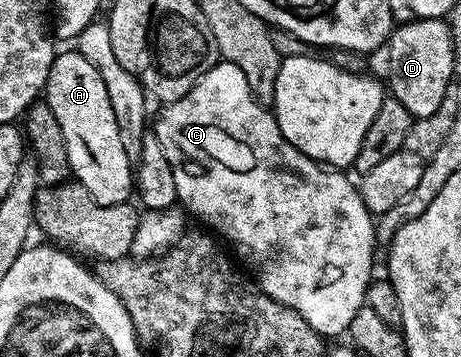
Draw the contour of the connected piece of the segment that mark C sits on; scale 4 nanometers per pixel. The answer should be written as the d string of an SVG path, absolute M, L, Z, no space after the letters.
M217 60L215 67L206 71L206 75L202 75L196 80L195 87L185 97L165 104L161 109L164 110L161 111L160 118L157 121L155 118L154 121L154 132L158 143L162 143L162 151L166 151L166 159L170 159L170 171L174 171L177 202L191 216L193 213L204 224L201 226L207 227L213 234L223 238L225 242L228 240L236 244L237 254L235 253L235 256L241 262L244 260L249 265L247 268L250 270L251 276L260 286L260 290L266 295L270 295L270 299L298 311L298 315L302 315L302 319L306 319L306 323L310 323L312 330L325 339L336 337L339 333L347 334L354 315L358 315L358 311L365 304L367 287L374 278L372 248L377 248L378 245L374 217L364 206L364 200L360 198L359 188L353 182L351 185L344 178L343 172L331 167L325 168L319 161L302 155L302 151L298 151L298 147L294 147L287 141L278 127L275 116L254 99L254 95L250 91L250 83L246 83L246 75L242 75L242 71L238 71L238 67L234 67L234 63L229 61Z

